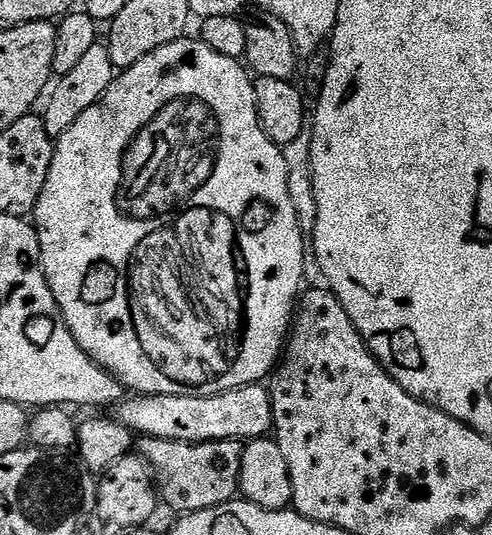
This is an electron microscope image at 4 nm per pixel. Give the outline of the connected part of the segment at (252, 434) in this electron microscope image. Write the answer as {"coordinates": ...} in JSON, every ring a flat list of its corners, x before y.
{"coordinates":[[264,384,244,385,226,393,206,397,191,395,133,395,115,409,115,419,135,435,158,437,198,445,204,441,248,443,266,436,273,428,273,404]]}

